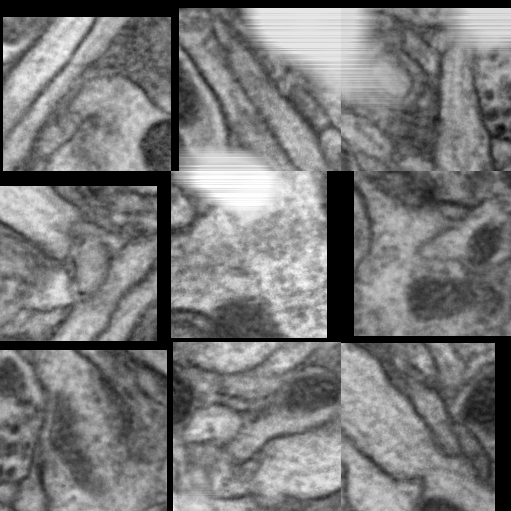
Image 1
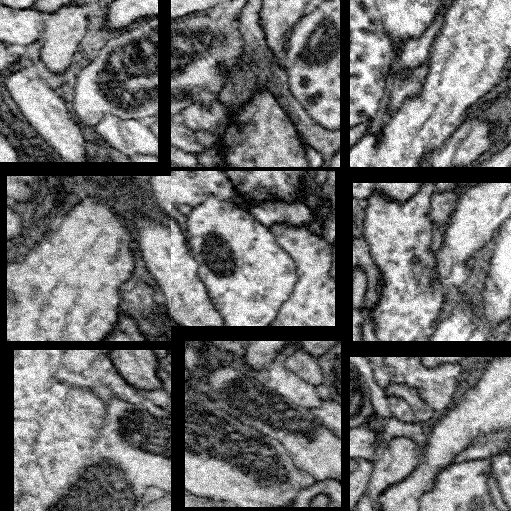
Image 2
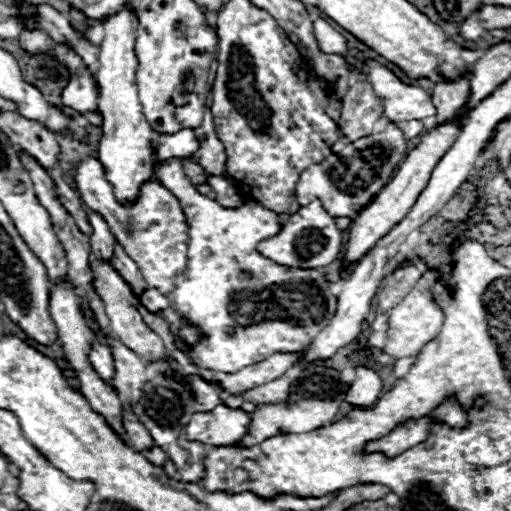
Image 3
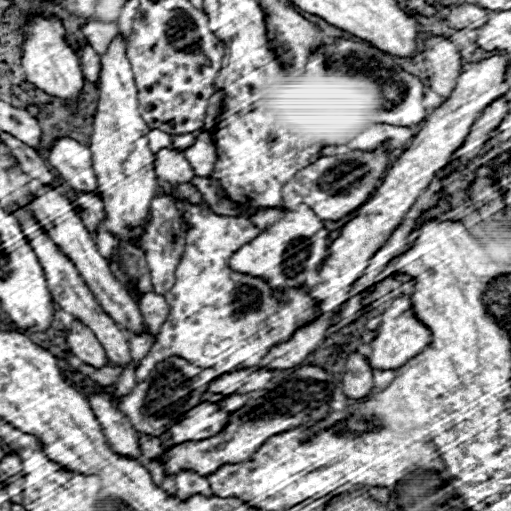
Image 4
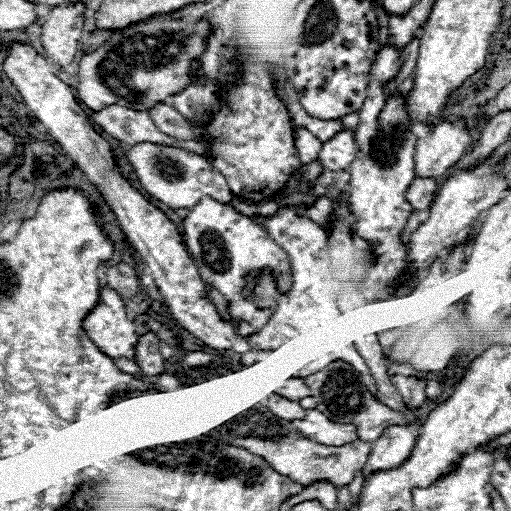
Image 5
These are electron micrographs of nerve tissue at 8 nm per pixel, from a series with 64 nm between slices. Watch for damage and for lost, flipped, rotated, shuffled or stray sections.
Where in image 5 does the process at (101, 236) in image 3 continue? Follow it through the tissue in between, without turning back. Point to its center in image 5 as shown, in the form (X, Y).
(419, 194)

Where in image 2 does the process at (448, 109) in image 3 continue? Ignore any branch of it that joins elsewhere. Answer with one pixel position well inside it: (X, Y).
(62, 30)

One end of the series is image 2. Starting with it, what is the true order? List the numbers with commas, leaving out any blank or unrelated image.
2, 5, 4, 1, 3

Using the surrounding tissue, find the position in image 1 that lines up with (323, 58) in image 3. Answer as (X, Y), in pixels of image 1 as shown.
(149, 408)

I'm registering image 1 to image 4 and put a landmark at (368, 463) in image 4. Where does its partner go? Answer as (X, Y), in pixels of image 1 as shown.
(183, 289)

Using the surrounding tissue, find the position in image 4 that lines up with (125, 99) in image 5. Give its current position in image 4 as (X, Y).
(378, 116)

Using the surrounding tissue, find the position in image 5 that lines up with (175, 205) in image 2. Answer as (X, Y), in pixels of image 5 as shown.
(176, 208)

